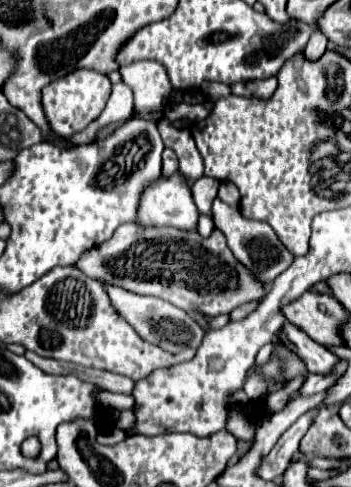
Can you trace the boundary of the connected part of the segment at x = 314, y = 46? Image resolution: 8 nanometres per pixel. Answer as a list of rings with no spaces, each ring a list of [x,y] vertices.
[[[312,38],[312,40],[308,42],[306,50],[304,50],[304,56],[306,56],[306,60],[310,60],[310,62],[318,60],[318,58],[324,54],[324,50],[326,50],[326,44],[328,44],[328,40],[324,40],[324,38]]]

